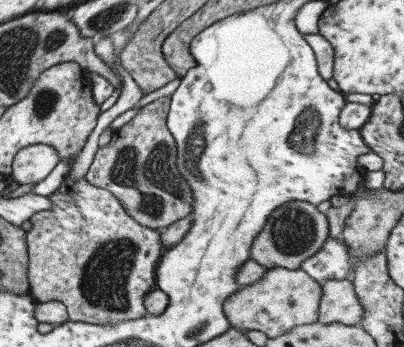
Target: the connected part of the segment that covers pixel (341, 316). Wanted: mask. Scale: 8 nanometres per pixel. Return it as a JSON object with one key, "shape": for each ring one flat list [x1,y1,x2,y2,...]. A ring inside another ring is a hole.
{"shape":[[329,279,322,283,318,322,358,326,362,323,363,307,354,291,354,281]]}

